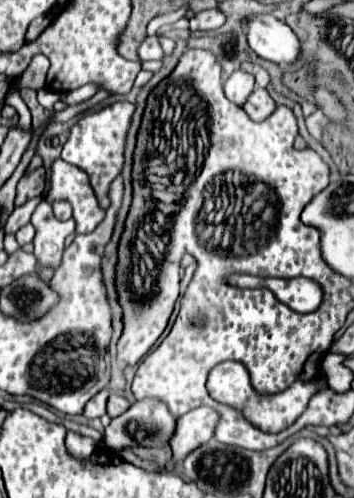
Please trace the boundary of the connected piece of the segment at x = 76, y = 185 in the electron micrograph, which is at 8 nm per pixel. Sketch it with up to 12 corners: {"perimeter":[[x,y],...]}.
{"perimeter":[[64,160],[52,164],[45,198],[72,204],[76,234],[104,218],[88,176]]}

